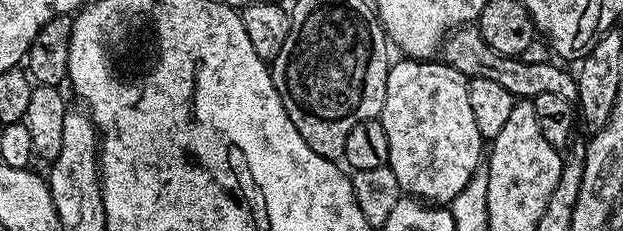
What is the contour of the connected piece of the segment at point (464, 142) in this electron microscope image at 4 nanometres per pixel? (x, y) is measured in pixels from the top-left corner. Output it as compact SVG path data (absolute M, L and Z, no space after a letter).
M408 58L398 61L387 74L387 94L379 117L383 130L387 130L388 166L399 178L402 193L433 206L449 206L483 164L483 141L467 99L469 80L444 62Z

